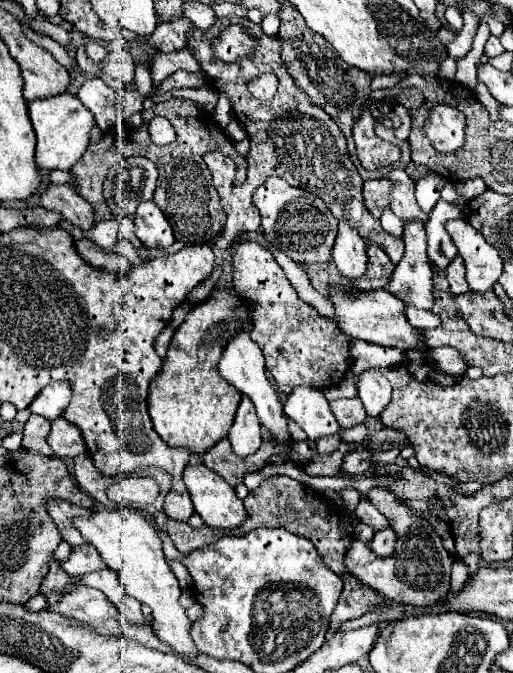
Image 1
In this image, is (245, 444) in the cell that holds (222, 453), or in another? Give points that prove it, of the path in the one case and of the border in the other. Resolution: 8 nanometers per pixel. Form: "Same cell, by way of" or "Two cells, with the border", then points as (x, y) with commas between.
Two cells, with the border (227, 438), (230, 441), (234, 454), (236, 454), (236, 456), (241, 456), (242, 458), (247, 458), (248, 456), (254, 455), (261, 448), (263, 440)

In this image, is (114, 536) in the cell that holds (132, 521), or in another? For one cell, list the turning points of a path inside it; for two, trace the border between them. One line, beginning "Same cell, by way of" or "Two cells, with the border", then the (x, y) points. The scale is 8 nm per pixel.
Same cell, by way of (115, 533)

